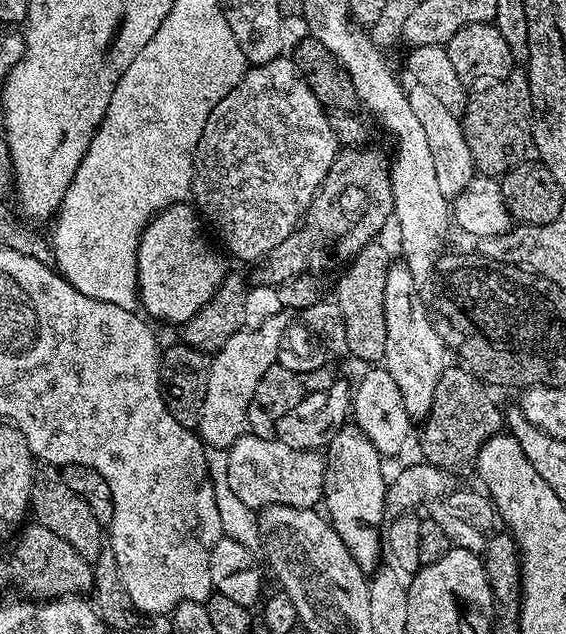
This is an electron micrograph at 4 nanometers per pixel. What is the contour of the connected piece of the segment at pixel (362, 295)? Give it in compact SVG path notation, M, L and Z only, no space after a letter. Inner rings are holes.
M373 241L366 244L360 252L352 256L348 267L340 275L336 283L336 296L334 302L341 309L341 315L345 321L347 354L362 362L364 365L376 365L381 362L386 353L386 273L390 273L394 262L394 256L380 244L380 241Z

